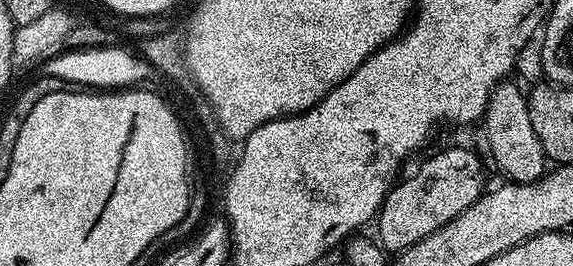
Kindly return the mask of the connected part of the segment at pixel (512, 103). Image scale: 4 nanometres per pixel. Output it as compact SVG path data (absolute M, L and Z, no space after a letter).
M501 82L490 94L488 105L482 117L484 136L488 139L488 148L492 151L492 160L505 172L509 181L529 184L540 179L546 171L546 157L534 126L530 126L530 110L525 89L513 82Z

